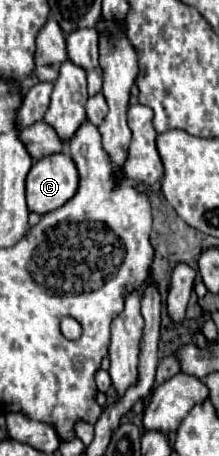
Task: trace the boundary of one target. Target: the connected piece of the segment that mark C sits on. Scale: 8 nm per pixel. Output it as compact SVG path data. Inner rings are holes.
M67 152L51 154L33 164L27 174L27 204L31 212L47 214L75 196L79 172Z

